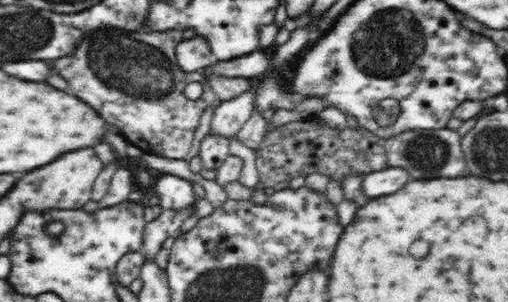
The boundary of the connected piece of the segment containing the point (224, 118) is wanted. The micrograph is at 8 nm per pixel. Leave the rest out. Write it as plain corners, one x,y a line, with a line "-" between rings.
249,90
243,95
230,99
230,101
222,101
214,109
209,133
223,135
223,137
228,139
236,136
253,113
256,101
255,95
255,90

